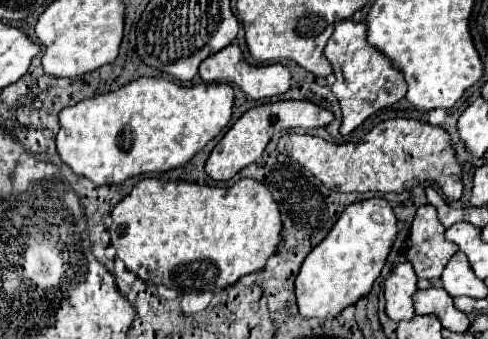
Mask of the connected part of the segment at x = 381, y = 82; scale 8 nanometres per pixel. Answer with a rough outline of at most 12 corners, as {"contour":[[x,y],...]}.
{"contour":[[365,23],[335,25],[325,47],[341,135],[407,93],[369,45]]}

